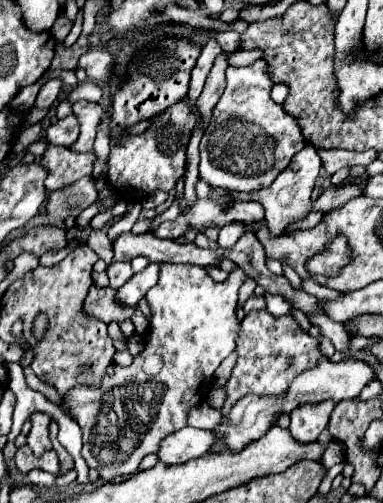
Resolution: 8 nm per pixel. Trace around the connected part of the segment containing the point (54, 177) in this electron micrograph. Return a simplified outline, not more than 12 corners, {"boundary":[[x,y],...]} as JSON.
{"boundary":[[50,144],[41,161],[46,190],[92,176],[94,150]]}

